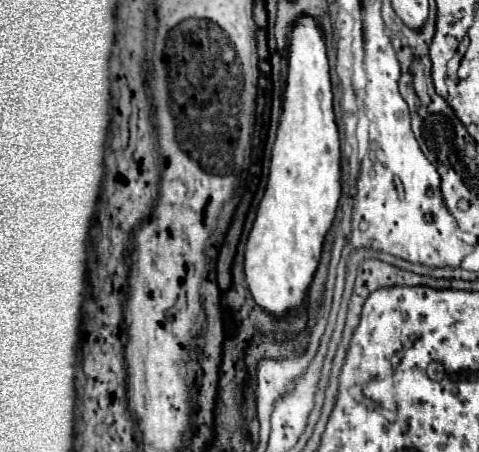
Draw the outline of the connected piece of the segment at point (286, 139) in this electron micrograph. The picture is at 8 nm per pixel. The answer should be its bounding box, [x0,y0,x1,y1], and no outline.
[245,13,341,317]

